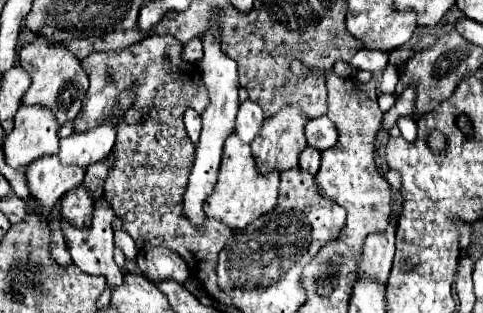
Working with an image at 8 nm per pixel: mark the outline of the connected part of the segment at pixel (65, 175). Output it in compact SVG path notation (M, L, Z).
M43 156L27 166L29 190L39 200L41 210L49 210L67 190L83 182L83 176L83 168L61 164L59 156Z

